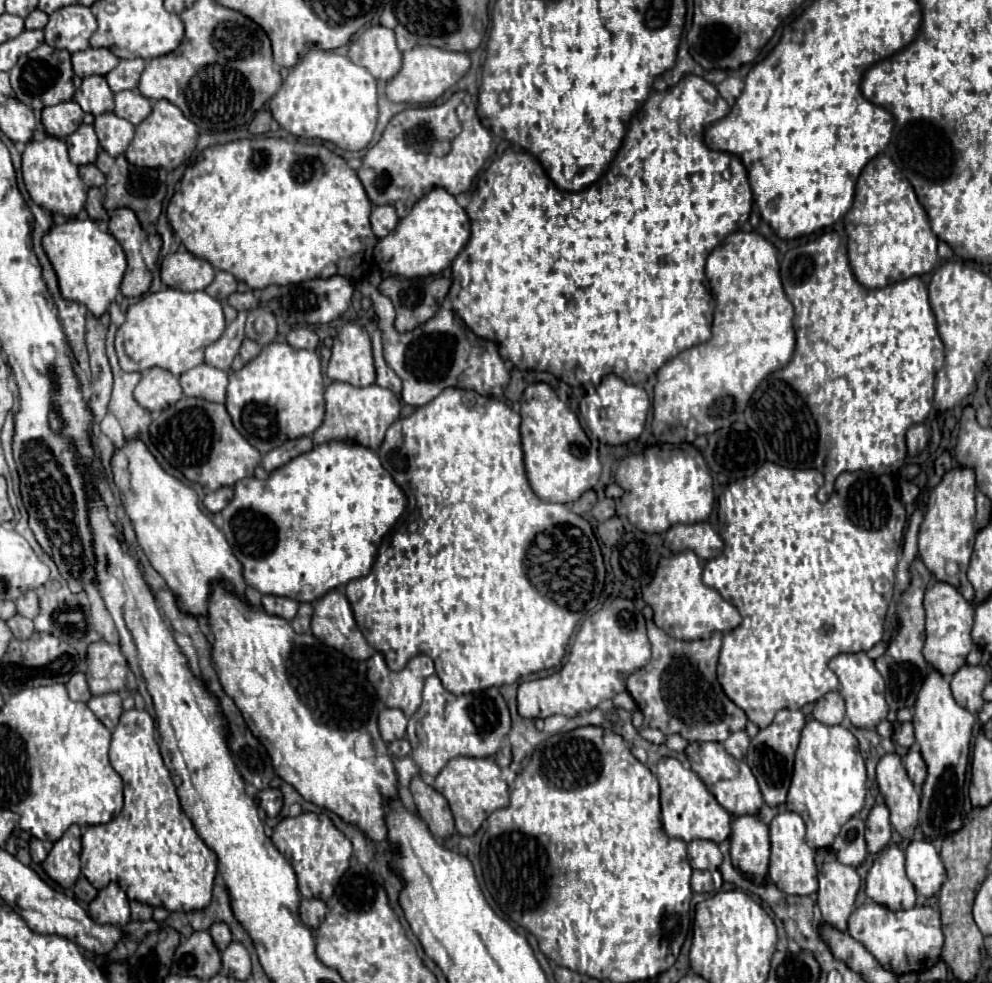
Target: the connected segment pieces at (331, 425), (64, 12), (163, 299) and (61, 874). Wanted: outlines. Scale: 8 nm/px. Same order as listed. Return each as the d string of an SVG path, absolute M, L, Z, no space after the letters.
M331 383L325 389L325 421L323 425L313 433L313 443L329 443L329 441L355 441L367 449L379 449L379 445L385 439L387 427L399 417L401 411L401 401L399 397L379 385L369 385L369 387L353 387L349 383Z
M85 5L61 7L49 15L49 23L45 25L45 43L51 47L57 47L57 49L65 49L69 53L83 51L85 47L89 47L89 37L93 35L95 29L97 29L97 21L89 7L85 7Z
M163 289L159 293L147 293L141 301L129 305L125 323L117 329L115 349L123 371L145 371L161 367L173 375L181 375L199 363L203 363L203 351L209 343L215 343L225 331L225 317L221 303L209 297L205 291L177 291Z
M73 825L65 831L65 835L59 841L55 841L53 849L43 861L45 873L65 889L73 887L81 875L79 853L81 853L81 829L79 825Z

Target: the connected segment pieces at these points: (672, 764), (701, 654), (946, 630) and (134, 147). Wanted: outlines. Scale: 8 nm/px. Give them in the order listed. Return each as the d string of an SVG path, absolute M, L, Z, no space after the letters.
M673 757L661 759L657 763L657 779L661 785L661 825L665 835L679 837L685 843L691 843L693 839L709 839L713 843L721 843L729 839L731 815L717 803L713 793L689 767Z
M655 623L647 625L649 631L649 641L653 647L653 655L645 667L629 675L627 679L627 691L637 703L639 711L645 715L645 725L655 727L663 731L665 735L669 733L679 733L687 741L725 741L733 731L745 729L747 717L745 713L723 693L719 681L717 681L717 657L721 649L721 633L715 631L707 639L695 639L695 641L683 641L683 639L673 639Z
M935 581L925 593L925 613L927 613L927 639L923 647L923 655L927 663L941 671L941 675L951 677L959 667L965 665L965 657L973 647L971 629L973 629L973 613L975 609L963 599L963 595L949 583Z
M159 99L155 101L151 115L137 125L135 137L129 149L125 151L125 157L129 159L129 163L137 167L161 167L165 171L173 171L193 153L195 143L197 143L197 125L189 121L173 103Z

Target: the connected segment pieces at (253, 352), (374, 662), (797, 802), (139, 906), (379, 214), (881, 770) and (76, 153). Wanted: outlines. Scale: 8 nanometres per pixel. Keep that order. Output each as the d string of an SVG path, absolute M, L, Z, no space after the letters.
M245 339L245 341L243 341L243 345L241 345L239 355L241 355L243 363L249 363L253 357L257 357L257 355L259 355L259 351L261 351L261 347L259 347L259 343L257 343L257 341Z
M375 653L367 661L367 679L373 683L379 699L387 707L405 711L407 719L421 705L423 681L435 673L433 661L427 655L413 657L403 671L391 671L381 653Z
M811 719L803 731L801 731L801 743L797 749L797 757L795 757L795 769L793 769L793 777L791 777L791 787L789 787L789 795L787 795L787 809L789 811L797 811L807 825L807 843L813 849L827 849L831 847L833 839L837 837L837 831L853 817L857 815L863 805L865 805L865 761L859 753L859 745L857 739L853 737L853 733L841 725L823 725L815 719Z
M131 901L131 921L149 921L153 915L153 907L147 903Z
M385 205L385 207L375 207L371 211L371 229L373 229L373 235L377 239L383 239L389 231L393 231L393 227L397 225L397 215L393 211L393 207Z
M887 753L877 763L877 783L891 811L891 825L905 837L911 839L917 827L919 815L919 793L915 791L901 755Z
M81 125L73 135L69 135L65 139L67 149L69 149L69 159L75 165L87 165L87 163L95 163L97 157L97 135L93 131L93 125Z

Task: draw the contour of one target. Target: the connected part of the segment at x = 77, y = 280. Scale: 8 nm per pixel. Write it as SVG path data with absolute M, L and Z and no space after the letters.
M71 217L63 225L53 225L43 235L43 249L61 283L61 295L83 303L95 317L101 317L119 295L119 285L127 267L125 253L117 239L101 231L91 217Z

